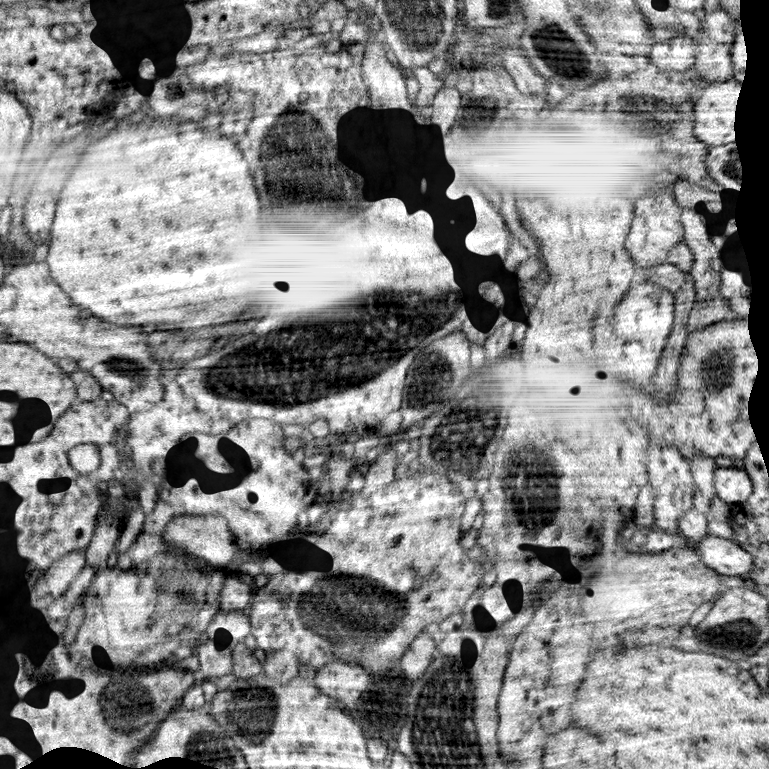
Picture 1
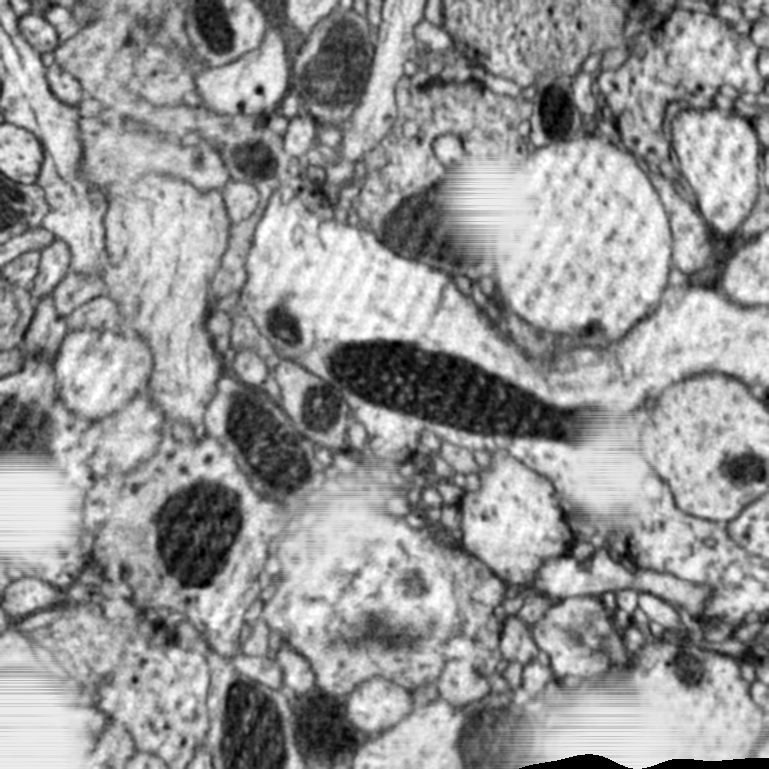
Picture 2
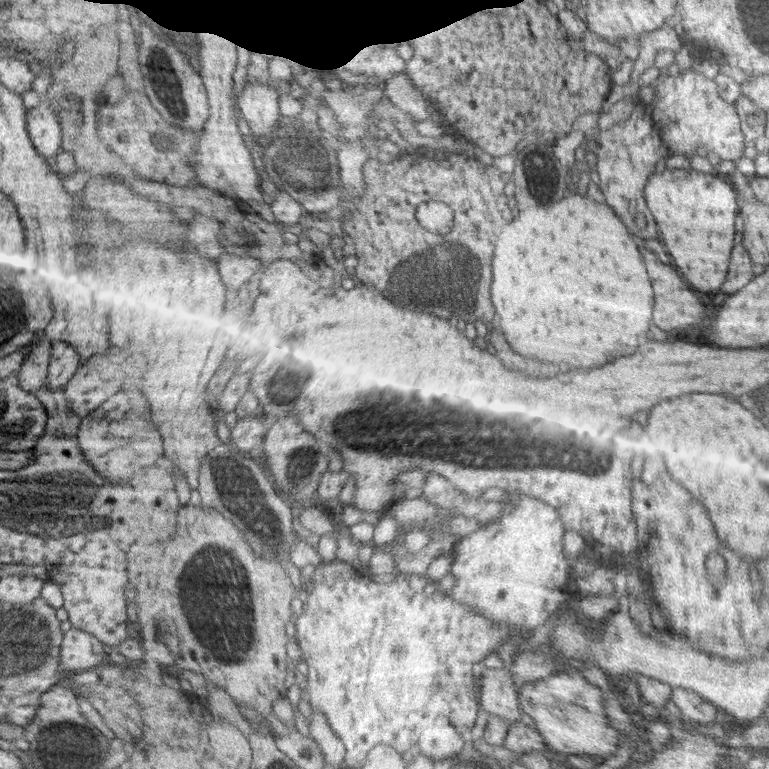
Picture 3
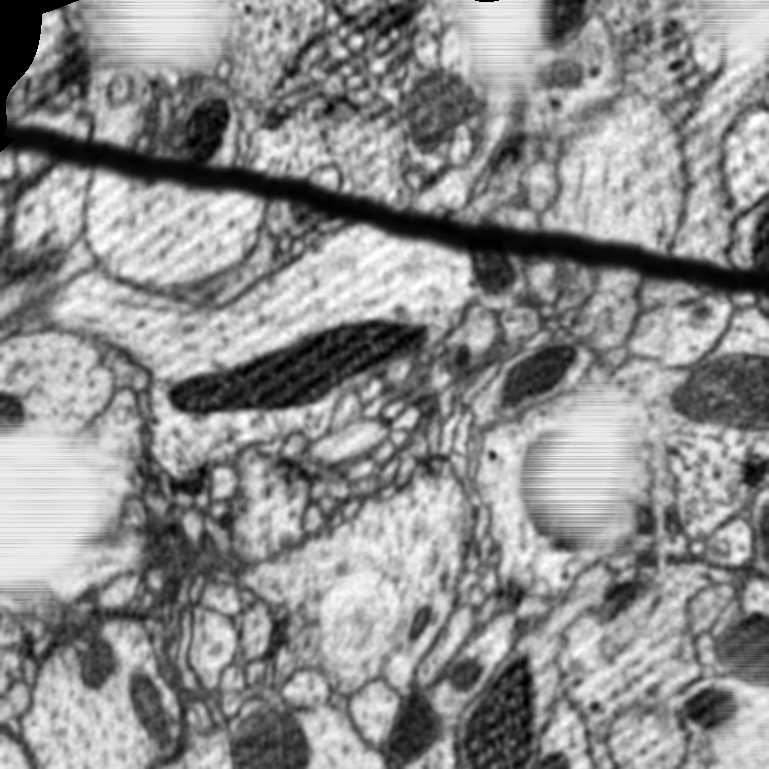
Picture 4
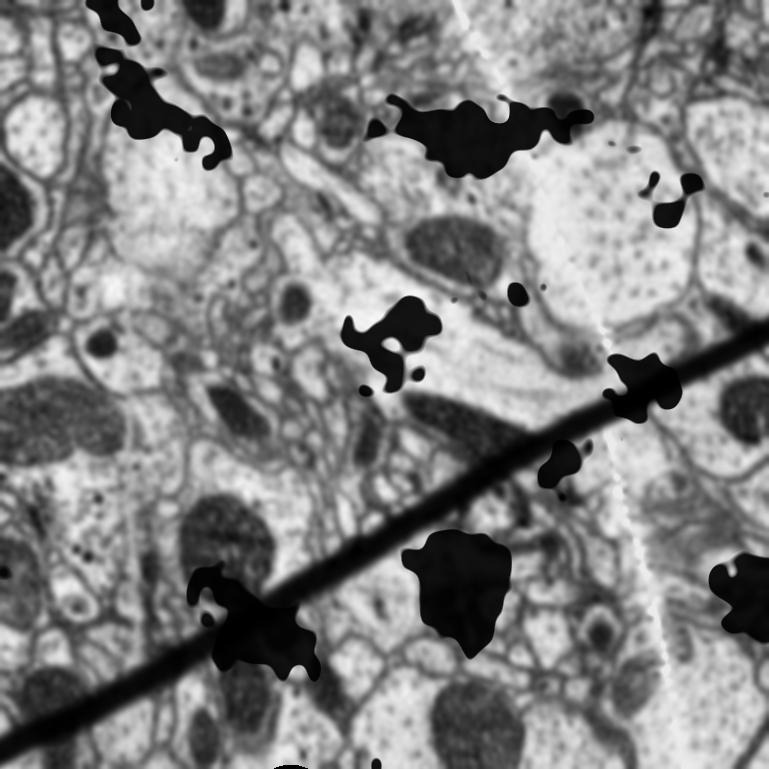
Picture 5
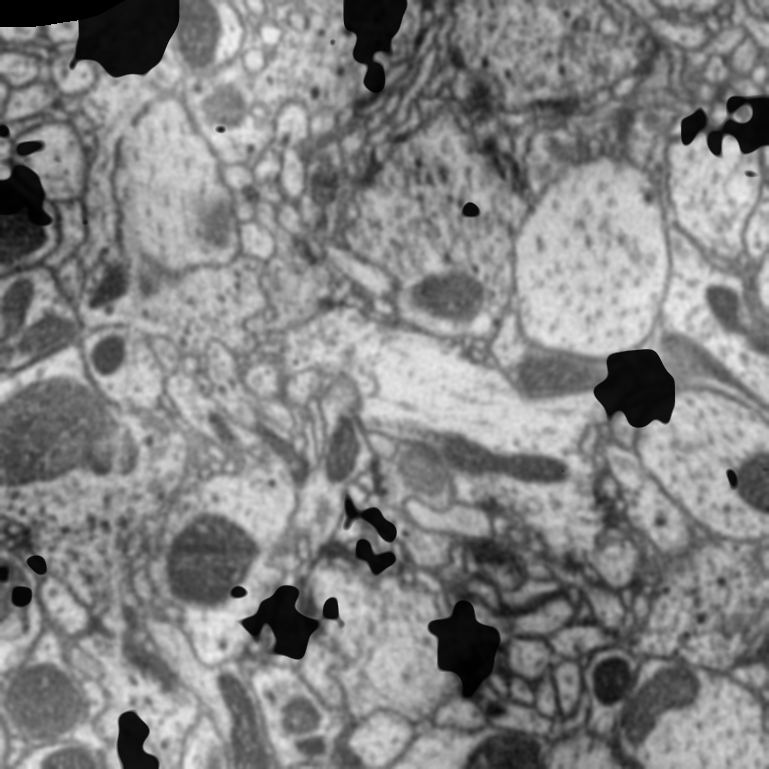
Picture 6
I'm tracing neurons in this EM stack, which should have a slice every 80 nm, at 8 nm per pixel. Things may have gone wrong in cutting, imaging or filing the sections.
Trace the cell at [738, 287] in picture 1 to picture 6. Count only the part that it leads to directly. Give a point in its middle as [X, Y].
[21, 317]

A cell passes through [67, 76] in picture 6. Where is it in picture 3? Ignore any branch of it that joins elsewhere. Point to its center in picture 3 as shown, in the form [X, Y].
[45, 134]

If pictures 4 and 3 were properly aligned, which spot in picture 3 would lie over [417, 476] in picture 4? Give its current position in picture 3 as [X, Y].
[348, 576]

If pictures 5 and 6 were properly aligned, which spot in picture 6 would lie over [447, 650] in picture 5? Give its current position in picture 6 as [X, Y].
[481, 714]

